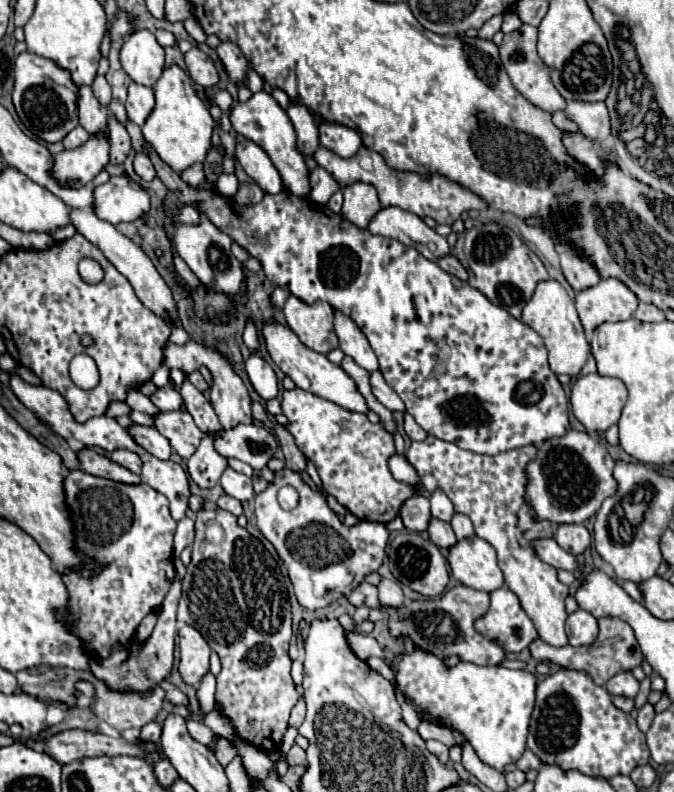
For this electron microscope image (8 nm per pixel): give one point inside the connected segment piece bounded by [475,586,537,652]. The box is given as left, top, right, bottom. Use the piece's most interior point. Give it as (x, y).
(505, 622)

